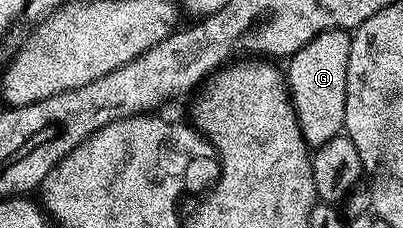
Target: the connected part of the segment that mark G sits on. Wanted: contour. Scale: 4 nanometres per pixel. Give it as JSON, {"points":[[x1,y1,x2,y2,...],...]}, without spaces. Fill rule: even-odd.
{"points":[[328,29,291,54,286,68,286,84,300,131,309,147,320,146,341,136,346,115,346,63,350,63,352,33]]}

